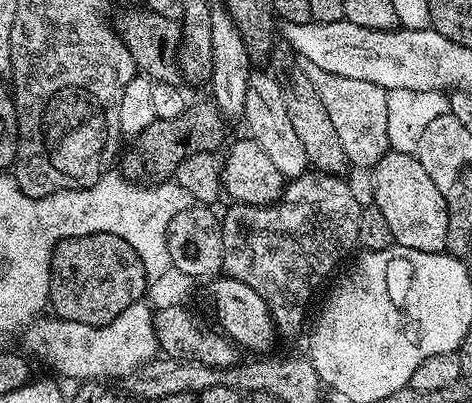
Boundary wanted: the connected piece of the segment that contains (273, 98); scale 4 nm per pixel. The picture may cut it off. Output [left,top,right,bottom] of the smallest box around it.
[242,71,310,181]

